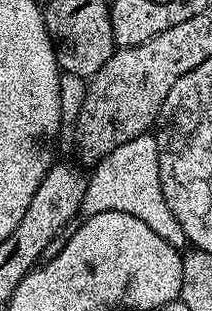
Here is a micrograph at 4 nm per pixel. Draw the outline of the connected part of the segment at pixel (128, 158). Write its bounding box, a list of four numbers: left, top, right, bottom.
[81,135,187,249]

